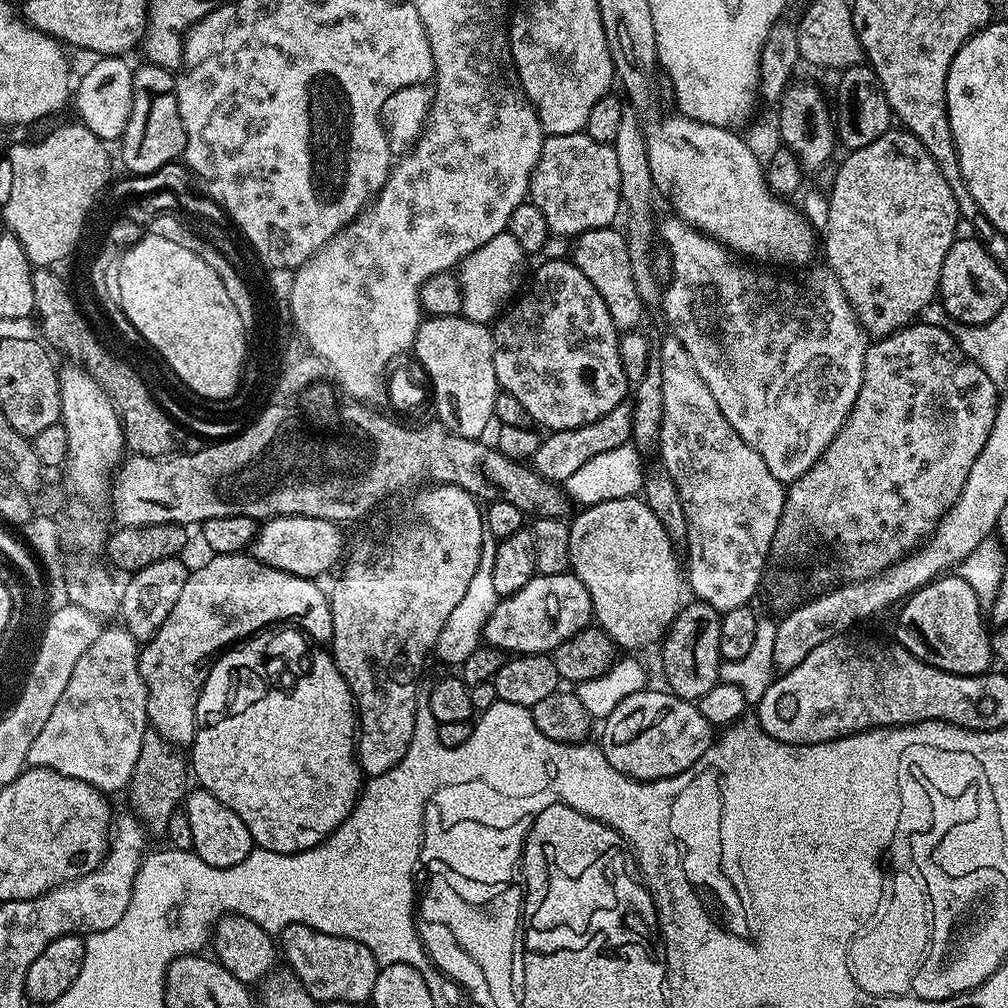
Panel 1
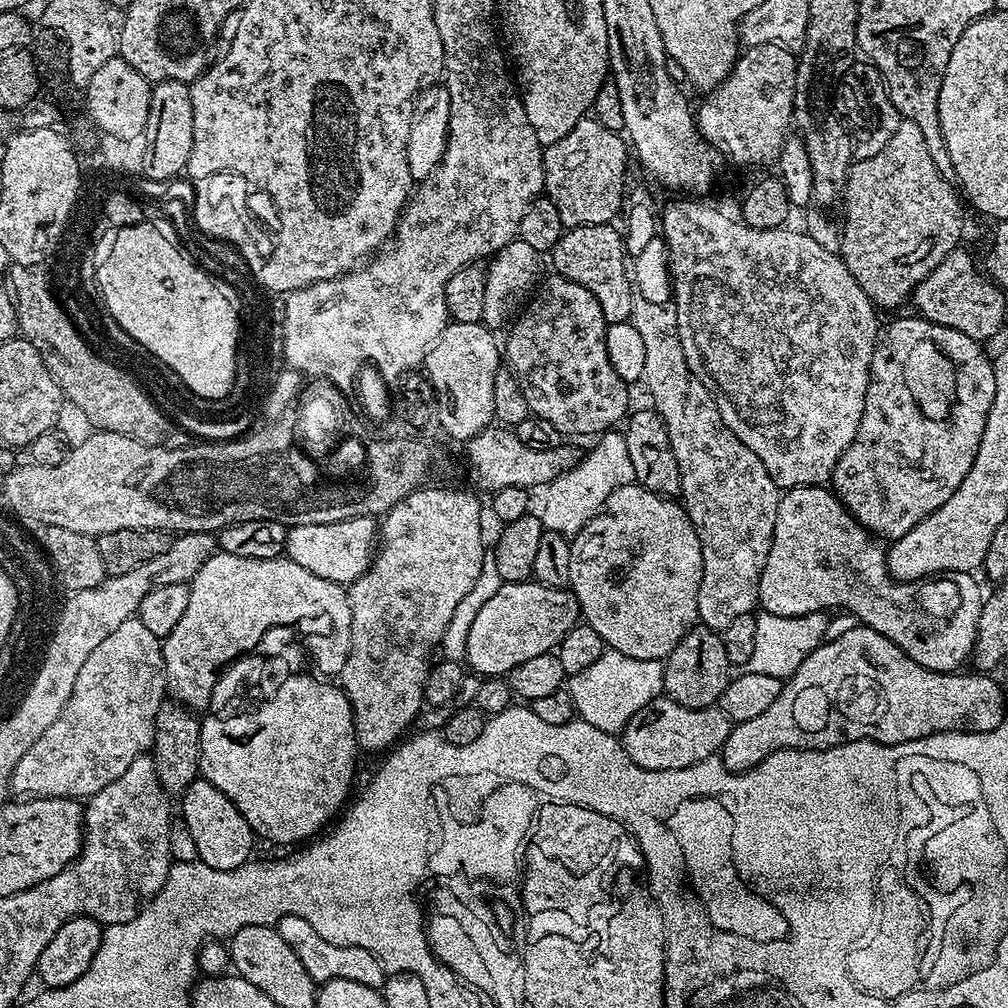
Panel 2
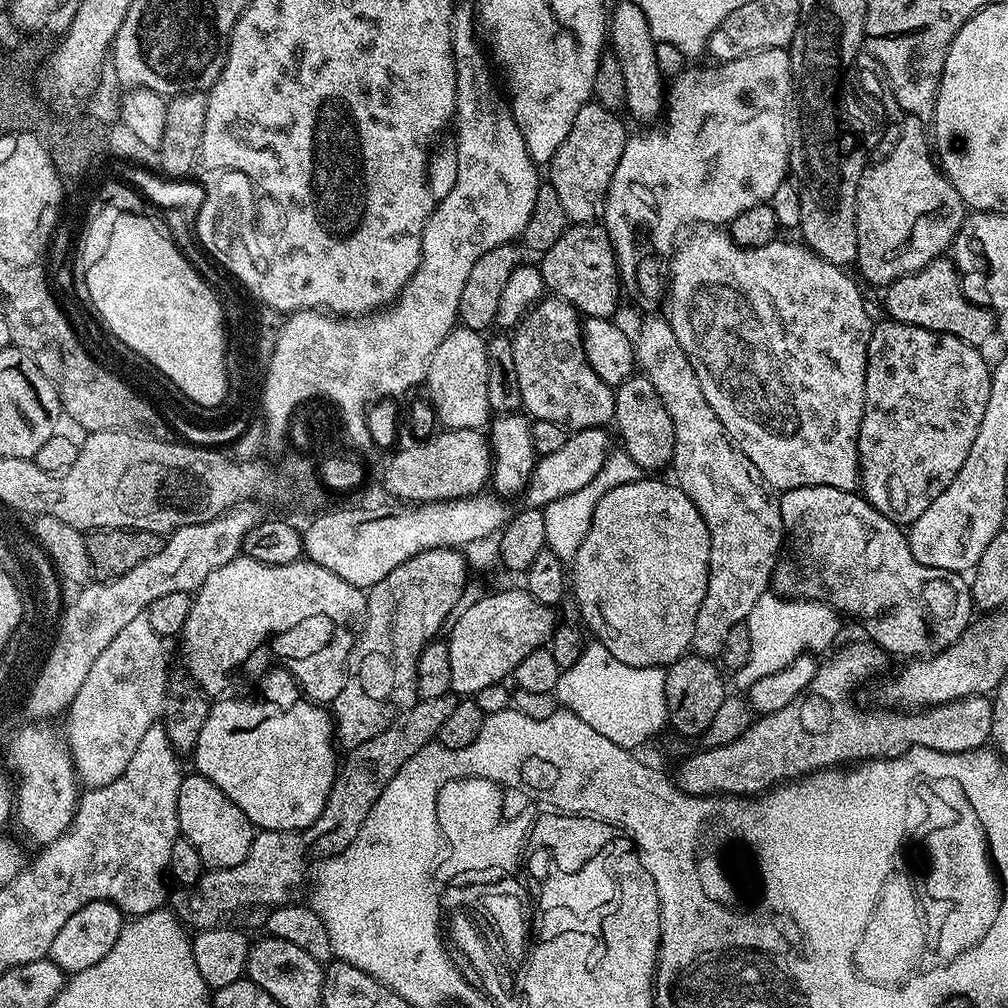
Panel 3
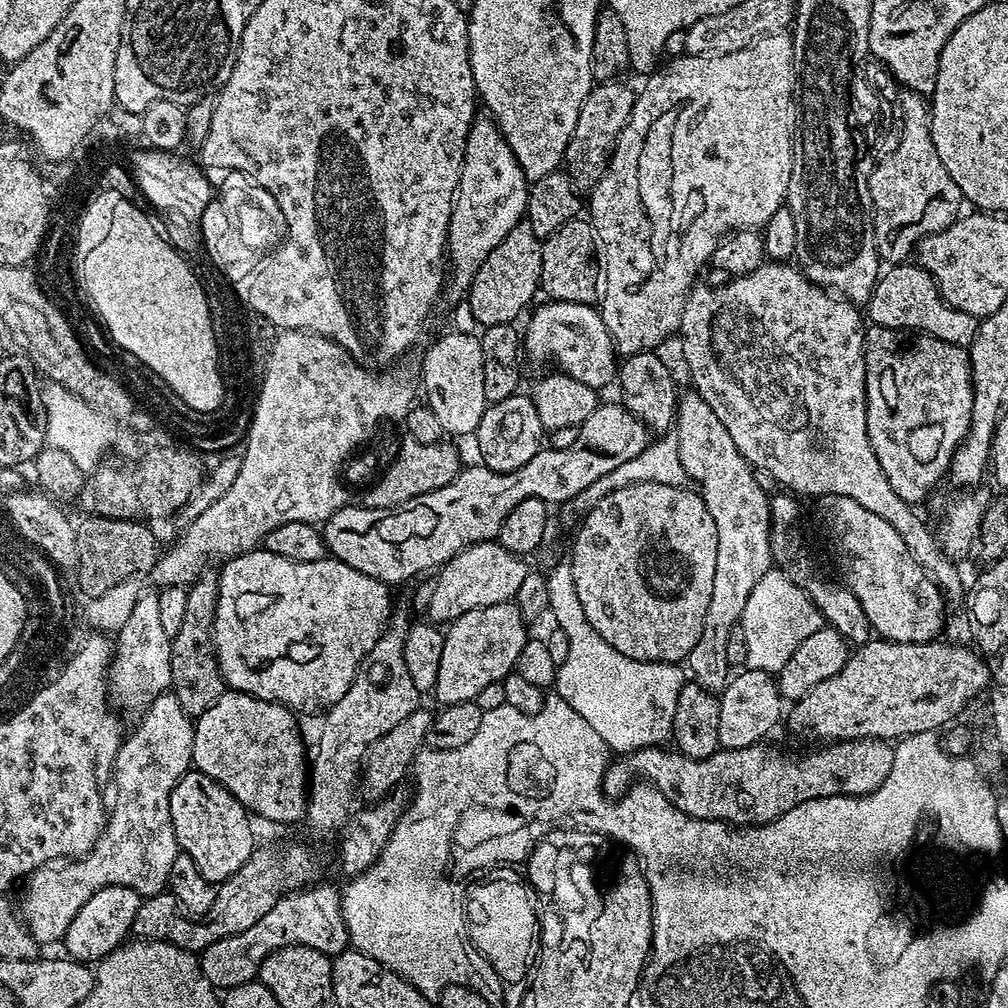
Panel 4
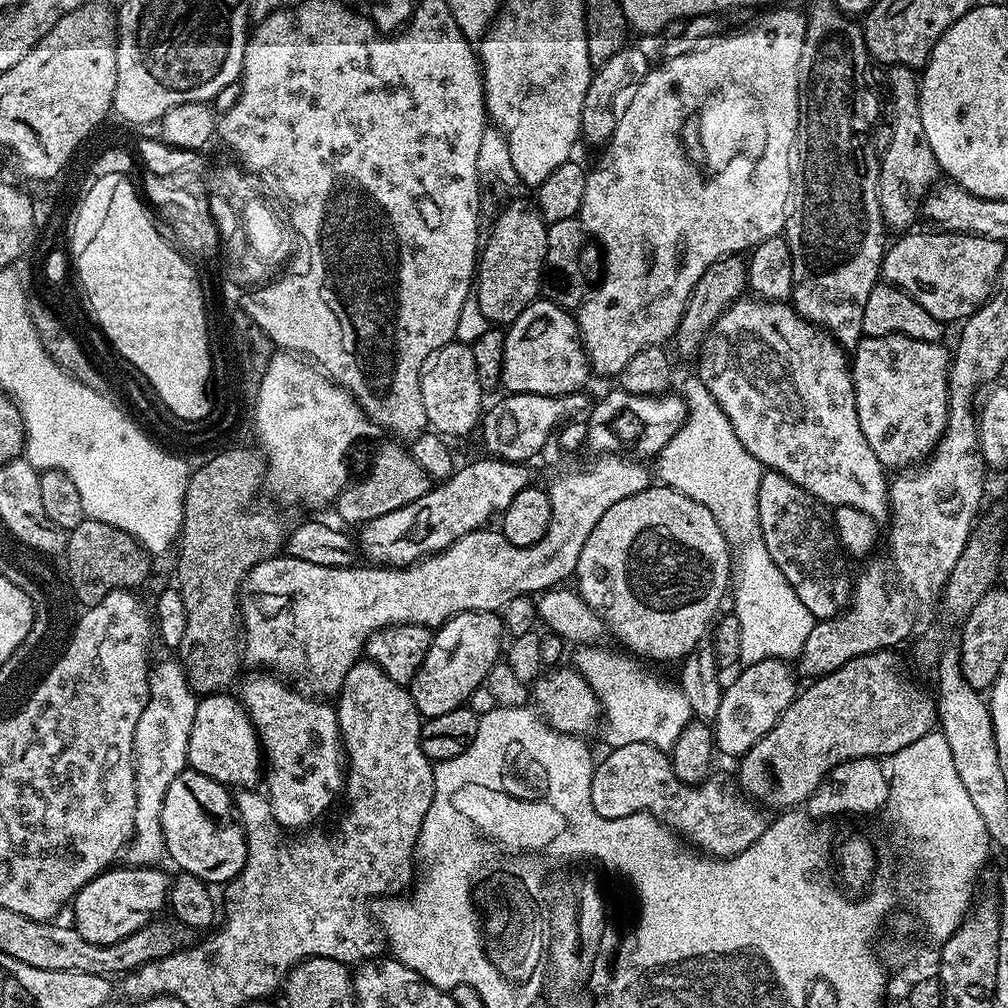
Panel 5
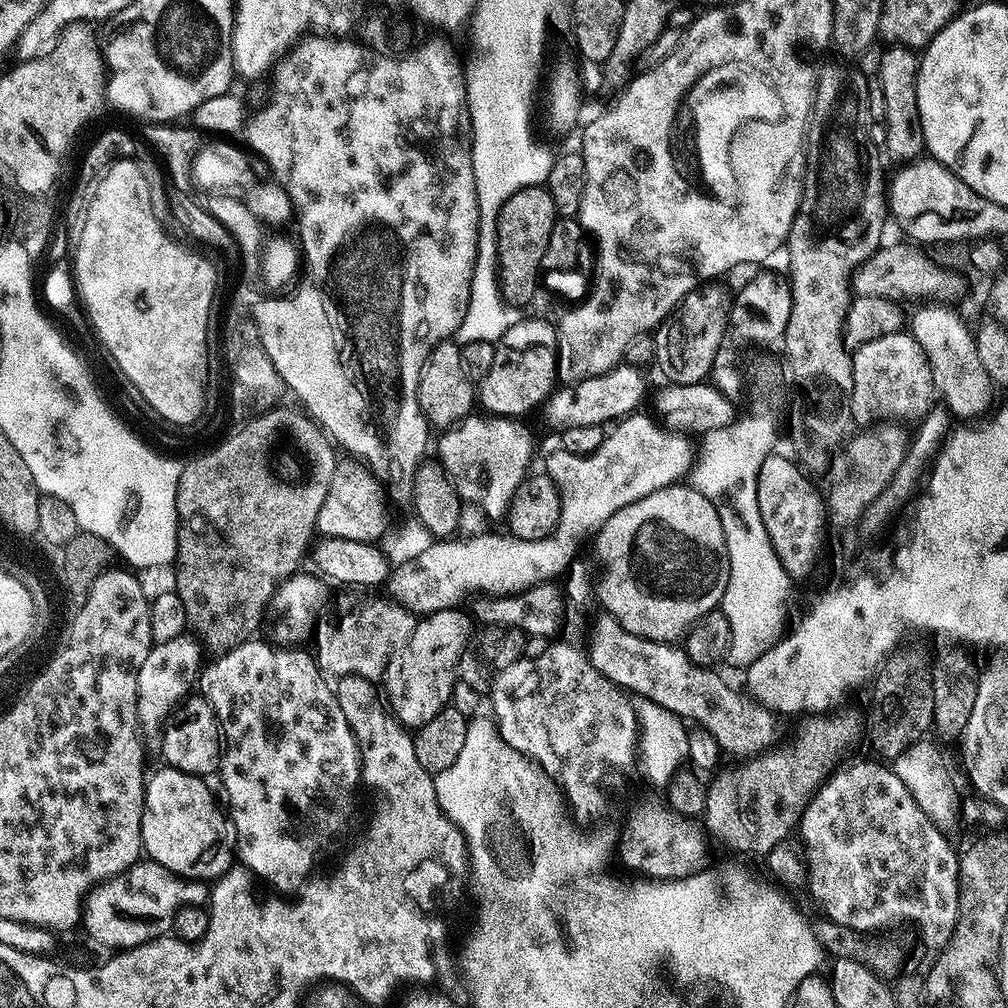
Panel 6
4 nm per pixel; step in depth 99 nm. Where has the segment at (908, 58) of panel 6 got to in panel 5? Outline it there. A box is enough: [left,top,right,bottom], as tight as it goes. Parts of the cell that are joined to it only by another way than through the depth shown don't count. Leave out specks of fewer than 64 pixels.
[878,64,941,230]

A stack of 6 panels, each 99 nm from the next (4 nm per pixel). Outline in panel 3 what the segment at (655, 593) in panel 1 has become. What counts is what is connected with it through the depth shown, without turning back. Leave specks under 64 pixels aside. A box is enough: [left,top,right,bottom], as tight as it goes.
[570,478,710,668]

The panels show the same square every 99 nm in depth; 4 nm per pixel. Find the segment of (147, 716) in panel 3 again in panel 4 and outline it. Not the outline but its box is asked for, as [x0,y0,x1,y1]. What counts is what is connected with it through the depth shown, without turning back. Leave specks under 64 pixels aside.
[109,588,172,715]

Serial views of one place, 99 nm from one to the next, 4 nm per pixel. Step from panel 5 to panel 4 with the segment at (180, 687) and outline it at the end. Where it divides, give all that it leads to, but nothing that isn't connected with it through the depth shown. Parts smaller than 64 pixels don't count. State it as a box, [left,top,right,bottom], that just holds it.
[18,690,194,945]

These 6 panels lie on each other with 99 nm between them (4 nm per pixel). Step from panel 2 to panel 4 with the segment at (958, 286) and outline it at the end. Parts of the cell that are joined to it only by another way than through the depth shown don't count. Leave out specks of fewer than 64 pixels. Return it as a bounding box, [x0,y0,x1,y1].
[866,262,978,349]

